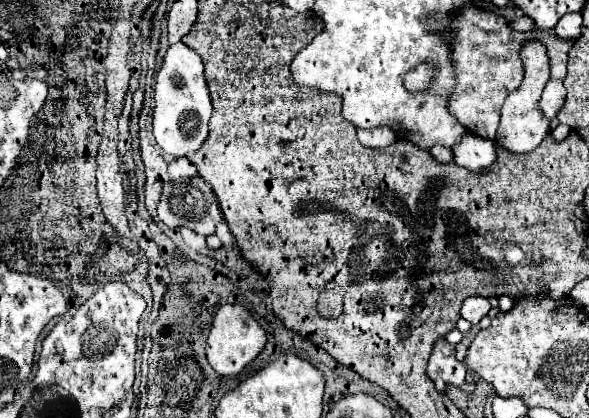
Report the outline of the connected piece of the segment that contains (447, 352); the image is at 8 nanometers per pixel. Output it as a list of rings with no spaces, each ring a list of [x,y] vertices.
[[[444,337],[434,343],[426,373],[430,379],[442,379],[446,385],[454,385],[464,393],[472,393],[476,387],[474,383],[466,383],[466,367],[456,359],[454,345]]]

